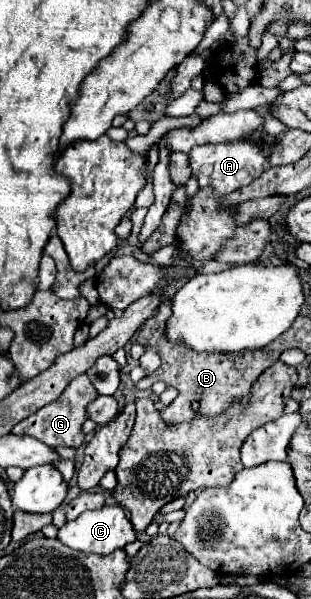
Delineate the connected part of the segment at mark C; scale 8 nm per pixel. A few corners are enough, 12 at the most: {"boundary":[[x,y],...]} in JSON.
{"boundary":[[119,504],[59,530],[73,550],[105,556],[137,540]]}

